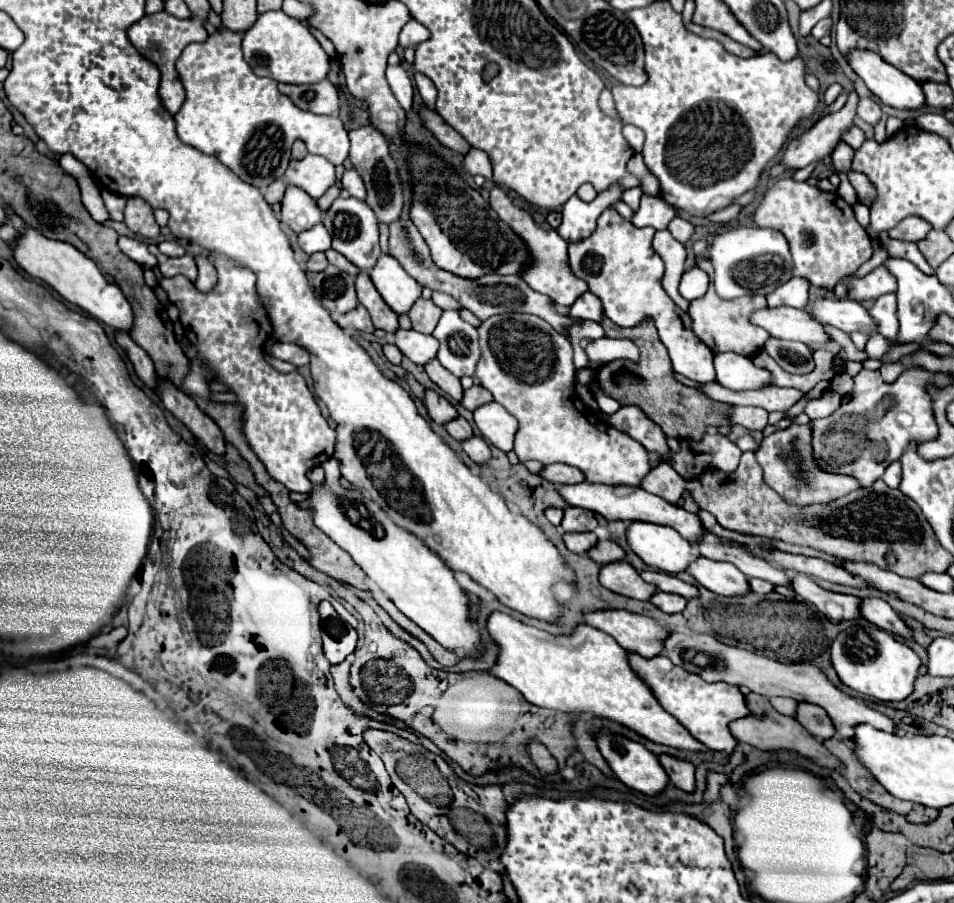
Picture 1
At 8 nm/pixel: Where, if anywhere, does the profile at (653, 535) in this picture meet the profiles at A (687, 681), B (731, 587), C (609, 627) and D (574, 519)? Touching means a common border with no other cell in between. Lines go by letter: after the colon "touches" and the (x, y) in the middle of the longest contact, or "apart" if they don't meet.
A: apart
B: touches (691, 562)
C: apart
D: apart

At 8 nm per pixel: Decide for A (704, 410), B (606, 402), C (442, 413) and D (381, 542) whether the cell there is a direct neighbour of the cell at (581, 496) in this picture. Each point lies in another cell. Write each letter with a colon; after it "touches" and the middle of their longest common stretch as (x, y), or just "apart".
A: apart
B: apart
C: apart
D: apart

